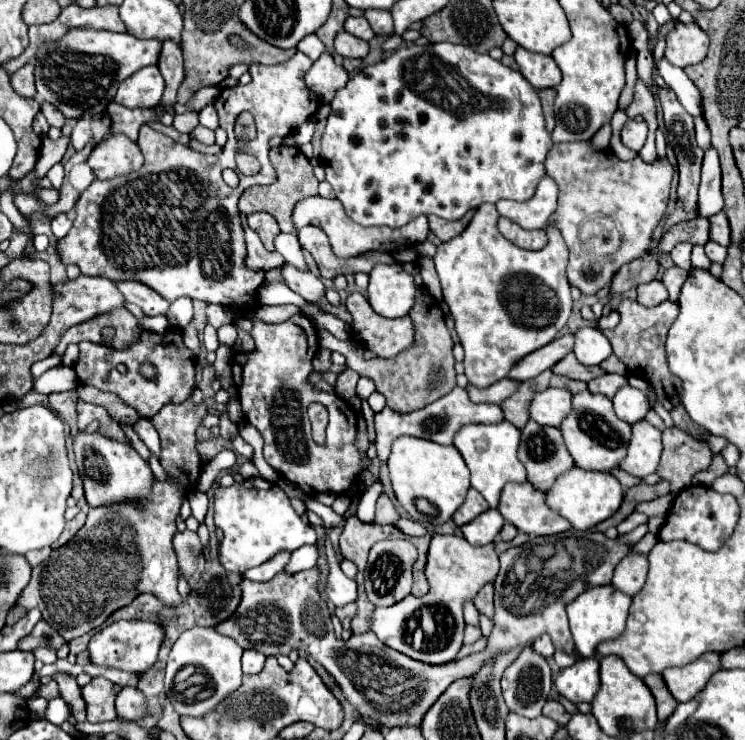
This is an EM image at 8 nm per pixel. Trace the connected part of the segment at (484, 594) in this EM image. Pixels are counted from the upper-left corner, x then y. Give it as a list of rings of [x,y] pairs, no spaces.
[[[485,584],[485,588],[481,588],[475,598],[475,608],[487,618],[493,618],[493,584]]]

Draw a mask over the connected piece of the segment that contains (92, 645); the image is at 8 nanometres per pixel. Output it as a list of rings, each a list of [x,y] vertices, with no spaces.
[[[119,620],[101,628],[89,642],[89,660],[95,666],[107,666],[125,670],[131,674],[143,674],[157,662],[157,652],[163,640],[163,628],[157,622],[143,620]]]

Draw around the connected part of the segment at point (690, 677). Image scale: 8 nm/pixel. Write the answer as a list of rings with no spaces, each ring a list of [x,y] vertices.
[[[709,652],[685,666],[667,668],[663,672],[663,678],[677,702],[689,702],[705,688],[705,684],[717,670],[721,670],[721,654]]]

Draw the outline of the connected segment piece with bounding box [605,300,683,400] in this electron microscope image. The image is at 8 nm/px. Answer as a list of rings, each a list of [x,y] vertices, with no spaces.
[[[623,300],[617,310],[621,314],[621,322],[617,324],[617,328],[605,332],[605,336],[609,338],[609,342],[613,346],[613,354],[627,366],[629,374],[645,378],[659,396],[681,400],[683,384],[677,376],[671,376],[671,372],[665,364],[665,338],[667,338],[671,324],[675,322],[675,318],[679,314],[679,302],[665,300],[663,304],[659,304],[655,308],[645,308],[645,306],[637,304],[635,300]]]

